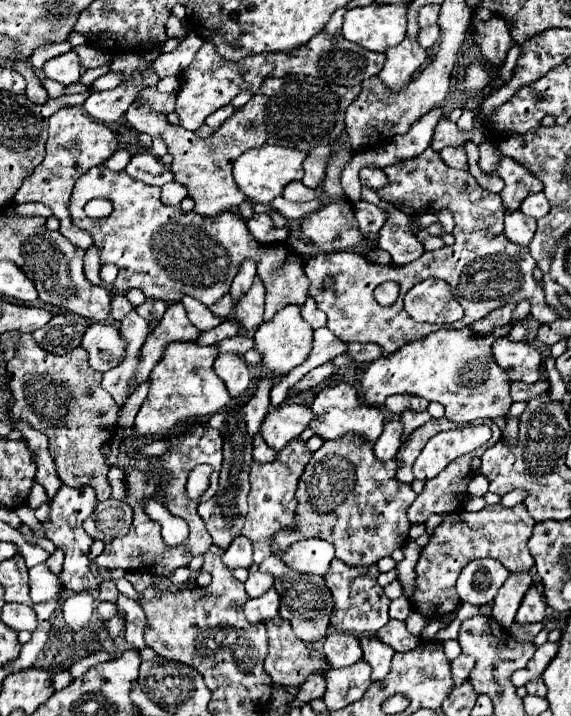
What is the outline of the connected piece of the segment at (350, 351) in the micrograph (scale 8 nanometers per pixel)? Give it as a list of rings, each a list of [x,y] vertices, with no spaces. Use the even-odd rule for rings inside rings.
[[[347,344],[347,352],[345,352],[351,360],[355,362],[365,362],[371,364],[373,360],[377,360],[381,356],[381,348],[377,348],[377,344]]]

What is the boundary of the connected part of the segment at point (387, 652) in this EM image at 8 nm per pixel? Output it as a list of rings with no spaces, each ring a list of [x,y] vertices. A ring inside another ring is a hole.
[[[361,636],[361,648],[363,648],[363,660],[371,664],[373,668],[373,682],[383,680],[389,672],[391,658],[393,658],[393,648],[389,644],[383,644],[377,636]]]

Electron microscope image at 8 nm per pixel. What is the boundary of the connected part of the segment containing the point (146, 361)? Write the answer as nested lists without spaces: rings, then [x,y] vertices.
[[[181,302],[167,306],[161,322],[149,332],[149,336],[147,336],[143,348],[141,348],[139,366],[135,370],[133,384],[127,388],[127,394],[133,394],[139,384],[149,380],[149,374],[151,374],[153,366],[161,360],[163,350],[169,342],[197,340],[199,334],[201,332],[197,328],[193,328],[193,324],[189,324],[189,318],[185,314],[185,308],[183,308]]]

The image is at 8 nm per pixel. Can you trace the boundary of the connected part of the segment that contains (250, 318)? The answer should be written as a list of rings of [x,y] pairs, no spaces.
[[[255,276],[253,286],[249,292],[235,304],[235,320],[241,324],[243,330],[255,330],[263,322],[263,300],[265,300],[265,286],[259,276]]]

